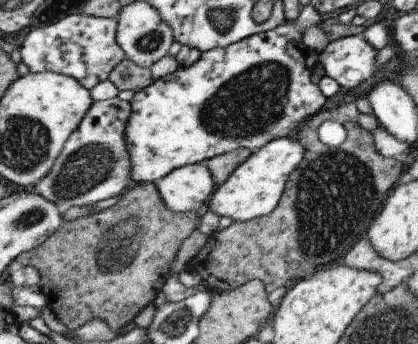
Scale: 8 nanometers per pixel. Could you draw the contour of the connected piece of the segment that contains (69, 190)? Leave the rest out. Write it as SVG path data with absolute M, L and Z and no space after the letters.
M119 96L95 102L85 114L80 128L68 138L51 173L33 188L35 192L54 202L61 212L65 212L73 206L83 208L103 199L119 197L129 186L133 186L131 159L124 139L131 111L130 101L124 101Z

